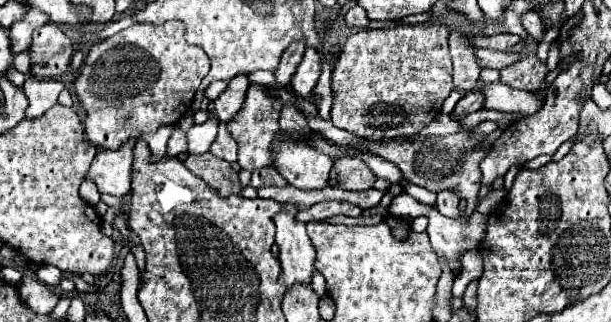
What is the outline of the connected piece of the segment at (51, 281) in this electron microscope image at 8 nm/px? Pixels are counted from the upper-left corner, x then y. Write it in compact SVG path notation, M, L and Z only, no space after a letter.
M40 267L36 271L36 275L44 275L44 283L48 287L56 287L60 283L60 279L62 279L62 271L58 271L56 267Z

